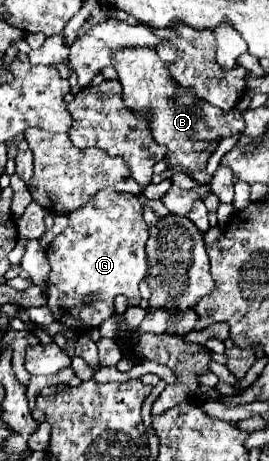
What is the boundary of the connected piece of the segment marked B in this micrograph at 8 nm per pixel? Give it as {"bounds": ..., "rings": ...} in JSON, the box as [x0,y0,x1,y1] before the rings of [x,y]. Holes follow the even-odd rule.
{"bounds":[114,47,244,173],"rings":[[[128,47],[124,51],[114,53],[114,69],[118,71],[118,79],[124,87],[124,105],[126,109],[138,113],[142,119],[148,119],[150,133],[158,145],[164,145],[168,169],[184,167],[186,171],[194,173],[206,167],[212,151],[210,145],[216,139],[226,139],[230,135],[238,135],[244,131],[244,117],[238,109],[224,113],[216,109],[208,101],[198,101],[190,89],[184,95],[176,97],[178,83],[170,77],[168,67],[159,59],[154,49],[149,47]],[[204,141],[208,143],[206,151],[194,151],[194,143]]]}

